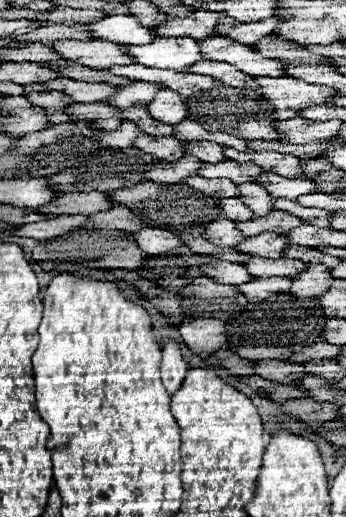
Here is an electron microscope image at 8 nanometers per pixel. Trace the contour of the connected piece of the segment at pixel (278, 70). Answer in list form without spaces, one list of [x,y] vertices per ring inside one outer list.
[[[222,36],[206,38],[200,42],[200,48],[206,60],[230,62],[250,76],[286,76],[282,60],[266,58],[254,46],[238,44],[236,40],[226,40]]]

